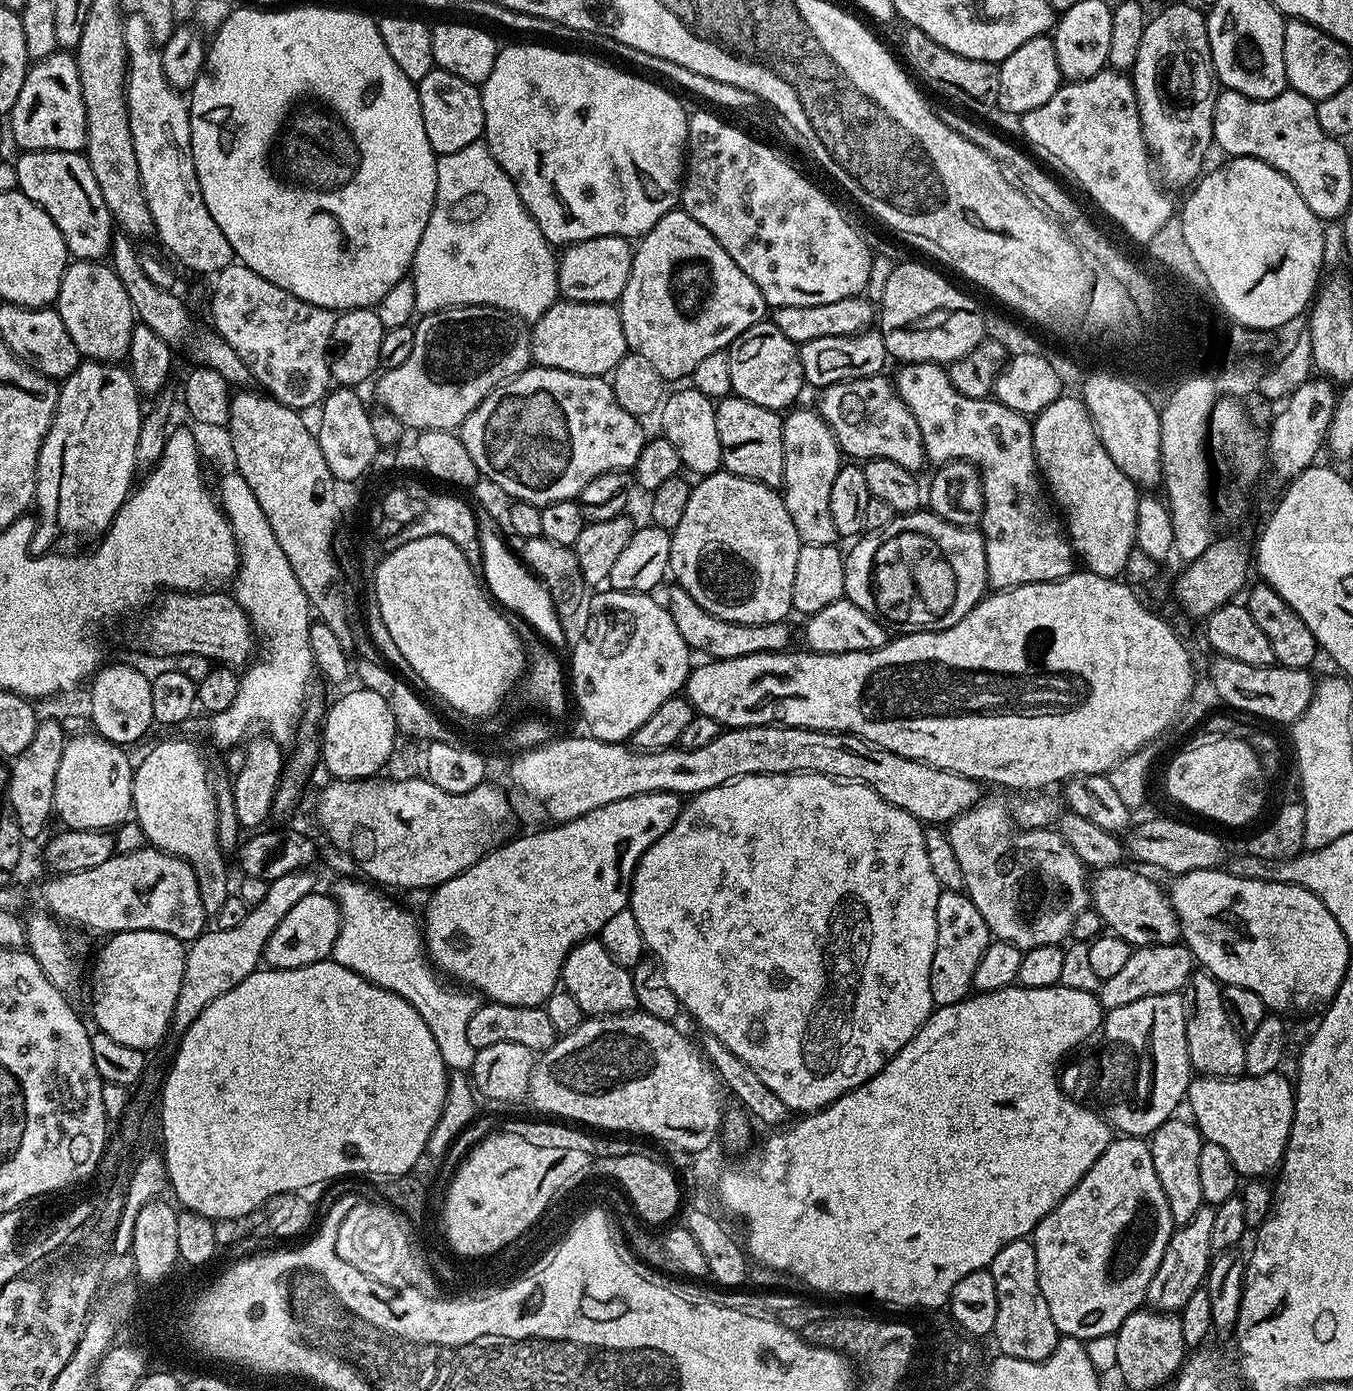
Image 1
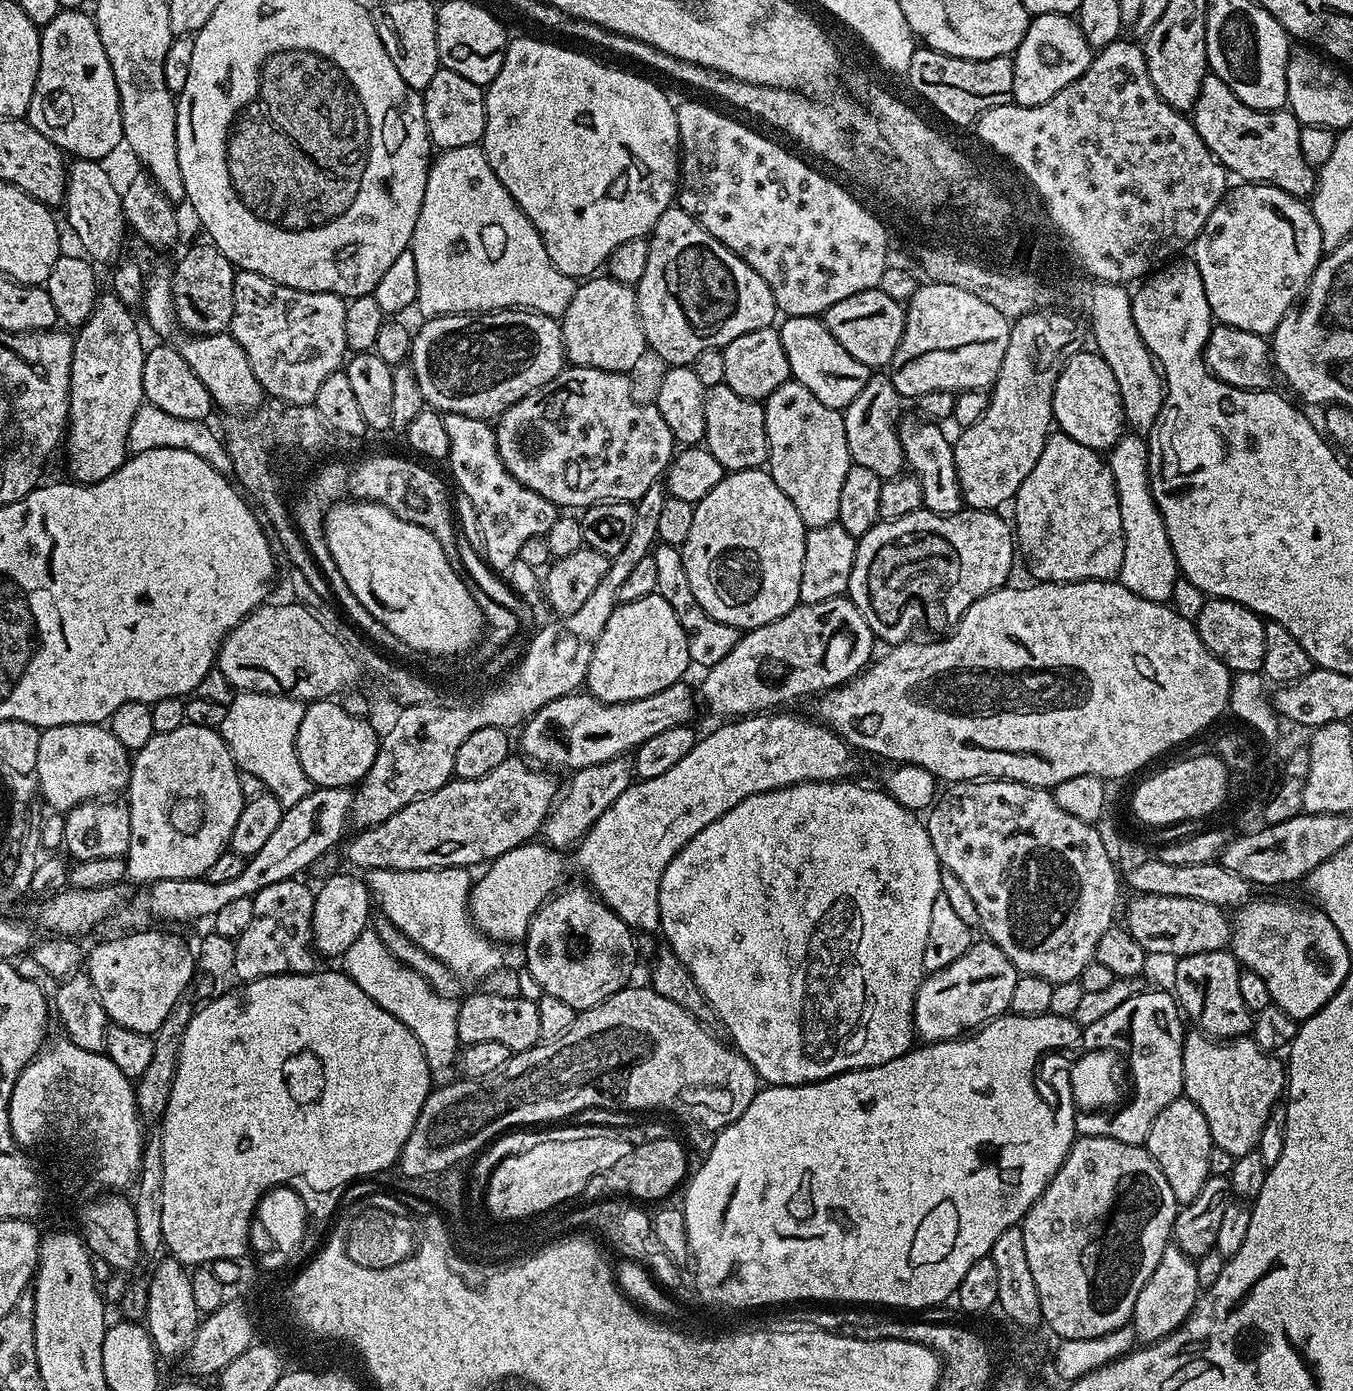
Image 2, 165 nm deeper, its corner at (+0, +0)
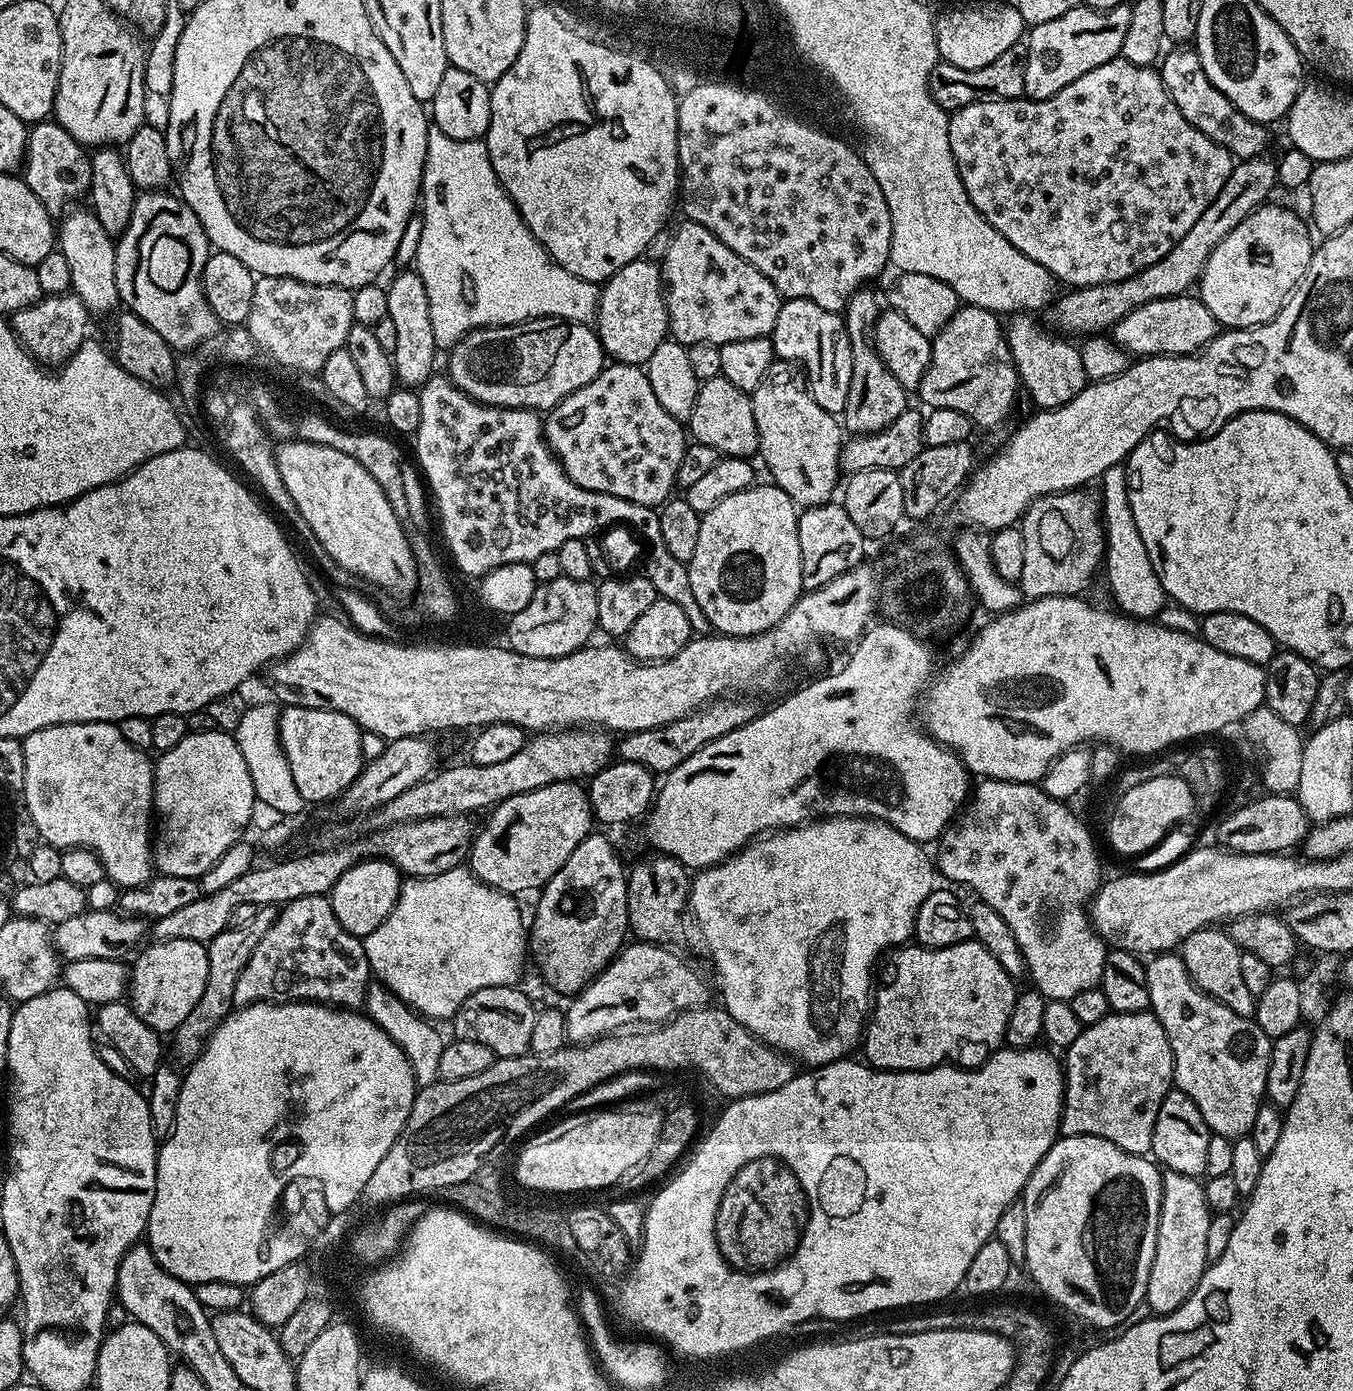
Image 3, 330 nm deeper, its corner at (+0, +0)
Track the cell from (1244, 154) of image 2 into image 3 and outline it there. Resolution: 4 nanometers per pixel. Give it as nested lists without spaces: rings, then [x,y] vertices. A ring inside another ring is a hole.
[[[1176,46],[1173,48],[1176,49],[1172,53],[1169,51],[1163,57],[1158,71],[1170,98],[1174,98],[1174,106],[1182,110],[1186,122],[1202,130],[1206,138],[1218,142],[1218,146],[1222,146],[1237,161],[1249,160],[1261,155],[1268,144],[1269,129],[1257,120],[1246,118],[1246,114],[1237,110],[1230,102],[1230,98],[1226,98],[1226,94],[1222,94],[1218,86],[1210,82],[1210,78],[1206,78],[1206,70],[1202,70],[1202,62],[1195,47]]]

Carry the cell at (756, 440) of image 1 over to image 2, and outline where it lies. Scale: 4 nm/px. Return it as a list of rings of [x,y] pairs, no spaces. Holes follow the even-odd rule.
[[[726,383],[710,386],[704,394],[706,414],[706,434],[704,444],[722,462],[728,472],[741,472],[751,468],[764,468],[768,463],[768,439],[766,438],[766,418],[764,406],[759,400],[742,398],[734,394]]]

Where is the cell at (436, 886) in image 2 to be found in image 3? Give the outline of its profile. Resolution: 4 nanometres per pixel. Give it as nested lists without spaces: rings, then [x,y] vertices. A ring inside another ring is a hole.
[[[467,866],[451,868],[442,874],[434,874],[433,876],[418,876],[405,879],[400,885],[400,893],[396,899],[394,910],[390,910],[387,918],[377,928],[370,930],[368,936],[363,937],[362,941],[366,958],[369,960],[371,975],[379,983],[385,984],[399,1000],[406,1002],[411,1008],[415,1008],[421,1016],[431,1018],[436,1022],[441,1022],[440,1020],[451,1021],[462,1006],[462,1002],[466,1002],[466,998],[470,998],[470,994],[478,994],[478,990],[486,990],[494,986],[516,986],[521,983],[519,980],[520,975],[524,972],[524,952],[526,956],[530,948],[530,940],[526,935],[526,916],[524,920],[523,914],[520,913],[520,904],[516,900],[519,899],[513,893],[503,892],[479,880],[471,868]]]

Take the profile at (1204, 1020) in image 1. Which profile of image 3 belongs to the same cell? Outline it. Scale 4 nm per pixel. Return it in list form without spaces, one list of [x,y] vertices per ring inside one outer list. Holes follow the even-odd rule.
[[[1209,926],[1194,930],[1180,945],[1178,954],[1184,959],[1190,978],[1207,996],[1212,996],[1222,1006],[1234,1010],[1234,1014],[1255,1017],[1256,997],[1250,994],[1246,981],[1242,979],[1242,958],[1240,948],[1228,937],[1227,931],[1220,926]]]

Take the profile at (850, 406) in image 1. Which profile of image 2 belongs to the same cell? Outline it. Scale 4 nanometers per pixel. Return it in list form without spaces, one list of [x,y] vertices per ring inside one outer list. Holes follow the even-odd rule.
[[[913,414],[899,421],[898,431],[907,467],[924,491],[923,507],[943,516],[949,516],[965,507],[964,495],[960,493],[958,470],[954,466],[953,441],[944,437],[939,423],[929,422]]]

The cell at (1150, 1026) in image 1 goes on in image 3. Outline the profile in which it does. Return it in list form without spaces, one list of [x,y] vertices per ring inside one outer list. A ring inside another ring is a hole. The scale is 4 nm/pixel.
[[[1109,1011],[1102,1022],[1081,1027],[1078,1038],[1063,1053],[1064,1109],[1060,1111],[1060,1130],[1066,1136],[1097,1136],[1114,1142],[1130,1154],[1143,1156],[1151,1153],[1154,1138],[1154,1118],[1158,1106],[1173,1087],[1172,1051],[1162,1022],[1152,1011]]]

